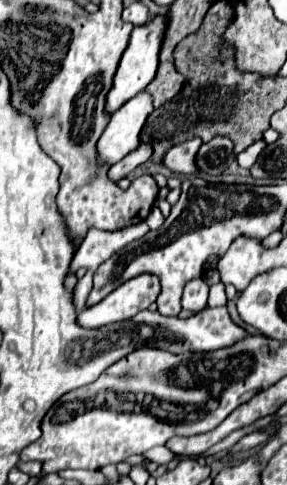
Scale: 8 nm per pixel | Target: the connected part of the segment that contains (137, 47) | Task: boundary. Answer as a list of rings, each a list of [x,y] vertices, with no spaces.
[[[153,16],[147,24],[143,26],[135,26],[131,32],[131,40],[129,46],[119,62],[115,80],[113,80],[113,88],[107,94],[107,112],[113,114],[119,106],[123,106],[129,98],[137,96],[141,90],[147,88],[147,84],[155,78],[157,74],[157,66],[159,66],[159,50],[165,38],[165,30],[167,30],[167,16]]]

